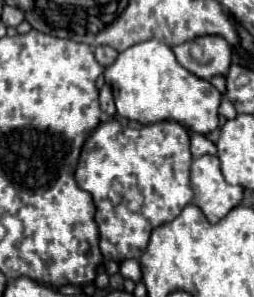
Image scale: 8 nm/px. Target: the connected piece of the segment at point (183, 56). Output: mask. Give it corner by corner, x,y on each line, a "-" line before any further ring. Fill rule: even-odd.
204,35
204,37
196,37
194,39
204,55
200,61
192,59
190,55
190,43
182,43
182,45
174,45
172,51
176,55
176,59
194,75
202,77
202,79
210,79
214,75
226,75
228,67
230,67
230,57
232,57
232,47
230,43
220,37
220,35

